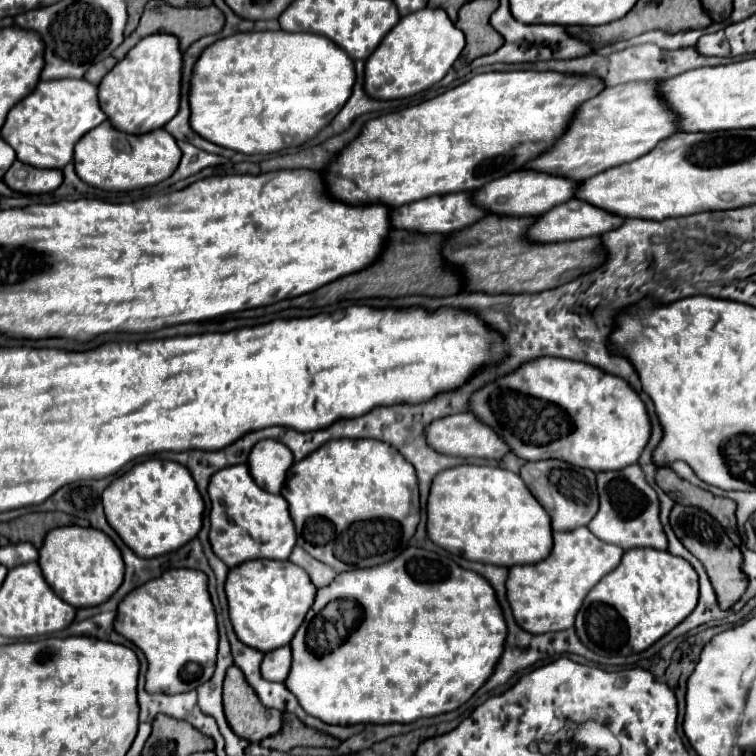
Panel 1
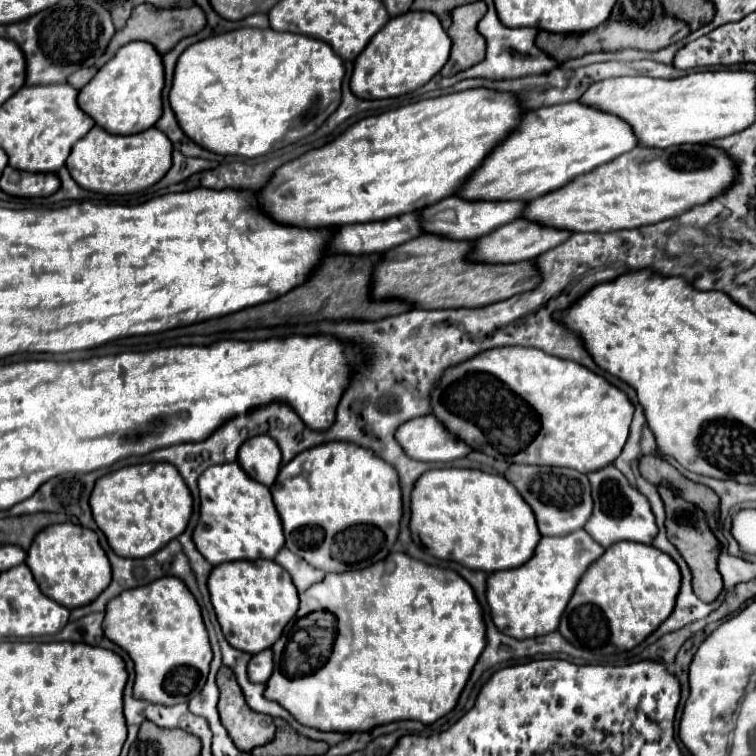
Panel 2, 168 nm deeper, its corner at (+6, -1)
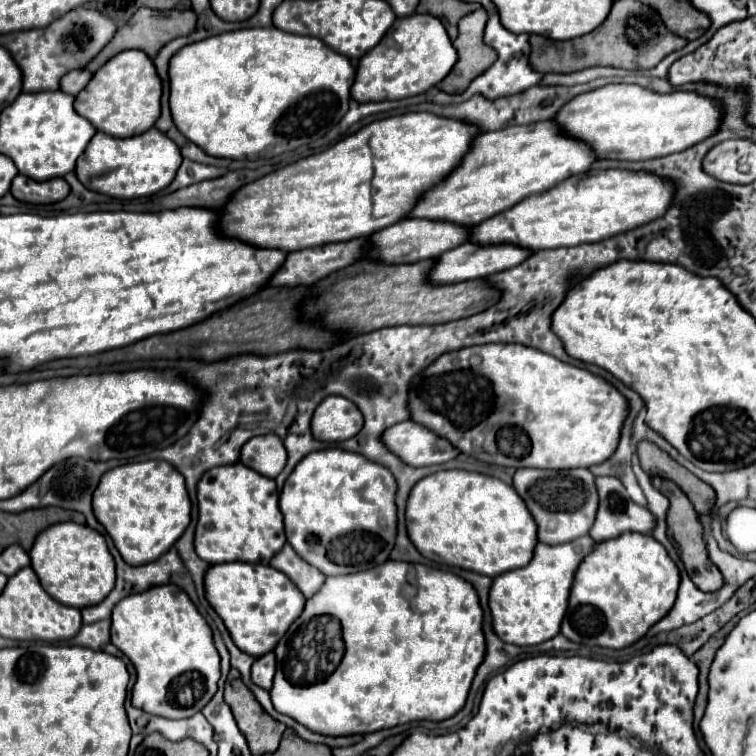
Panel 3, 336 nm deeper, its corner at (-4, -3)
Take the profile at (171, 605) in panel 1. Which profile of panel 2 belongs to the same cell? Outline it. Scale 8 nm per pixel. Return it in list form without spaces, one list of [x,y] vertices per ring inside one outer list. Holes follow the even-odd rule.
[[[160,577],[140,589],[128,589],[106,605],[104,633],[134,661],[134,697],[176,705],[190,701],[208,677],[212,649],[200,605],[180,577]]]

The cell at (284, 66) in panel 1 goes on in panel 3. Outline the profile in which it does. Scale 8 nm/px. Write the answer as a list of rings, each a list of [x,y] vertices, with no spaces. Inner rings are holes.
[[[252,27],[252,29],[238,29],[222,35],[214,35],[210,39],[196,41],[192,45],[182,47],[174,57],[172,63],[168,65],[168,77],[170,77],[170,111],[174,125],[182,135],[186,135],[192,143],[198,143],[202,151],[214,157],[226,157],[226,159],[270,159],[276,155],[282,155],[286,151],[292,151],[296,147],[308,145],[320,137],[324,137],[348,111],[348,99],[350,99],[350,87],[354,83],[354,67],[352,63],[334,51],[326,47],[322,41],[314,37],[304,37],[304,35],[294,35],[280,31],[276,27]]]

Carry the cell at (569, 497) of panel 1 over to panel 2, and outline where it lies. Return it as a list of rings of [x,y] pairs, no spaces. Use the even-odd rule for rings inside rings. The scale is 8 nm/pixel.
[[[510,465],[504,477],[518,489],[524,501],[532,507],[540,535],[564,535],[582,529],[592,515],[590,483],[584,473],[564,467],[540,467],[540,465]]]

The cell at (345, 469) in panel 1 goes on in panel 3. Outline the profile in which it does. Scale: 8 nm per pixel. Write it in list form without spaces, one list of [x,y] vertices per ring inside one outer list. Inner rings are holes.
[[[324,449],[306,455],[286,479],[280,493],[280,509],[284,515],[286,539],[294,551],[324,575],[346,575],[370,569],[388,561],[396,539],[396,483],[386,467],[378,467],[362,455],[342,449]]]

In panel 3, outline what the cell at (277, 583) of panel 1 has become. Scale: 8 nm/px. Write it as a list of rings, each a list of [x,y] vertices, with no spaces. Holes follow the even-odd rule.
[[[242,561],[210,565],[204,575],[204,589],[208,603],[224,621],[236,647],[252,657],[262,657],[276,647],[290,623],[294,623],[294,619],[302,613],[302,603],[306,601],[298,587],[282,571],[270,565]]]

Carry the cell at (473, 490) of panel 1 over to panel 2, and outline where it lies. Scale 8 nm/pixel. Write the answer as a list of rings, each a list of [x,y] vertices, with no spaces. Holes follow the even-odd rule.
[[[450,467],[422,473],[412,491],[410,531],[414,541],[432,557],[488,573],[524,565],[540,541],[534,513],[514,485],[502,475],[480,469]]]

